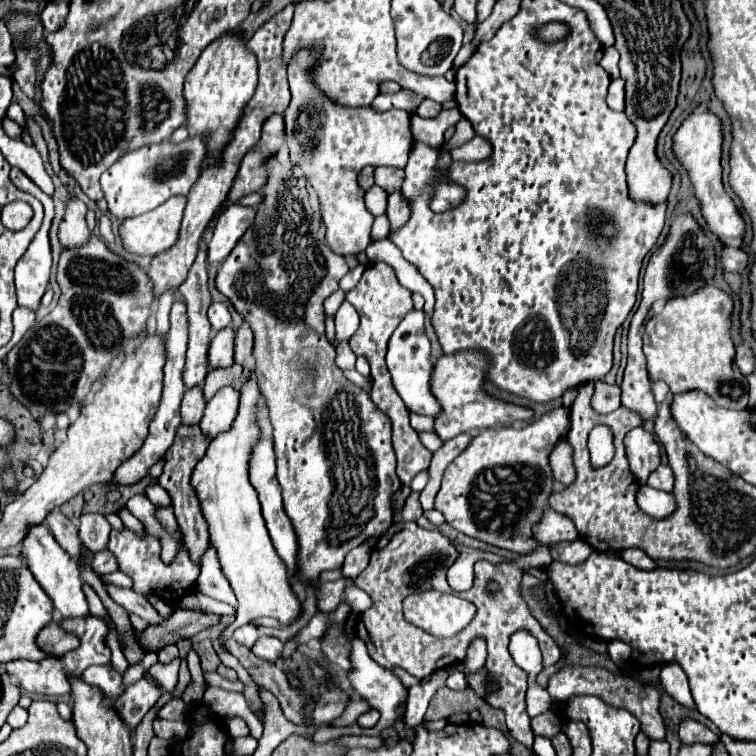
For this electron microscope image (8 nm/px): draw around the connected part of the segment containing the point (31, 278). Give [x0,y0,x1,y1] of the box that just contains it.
[10,167,54,311]

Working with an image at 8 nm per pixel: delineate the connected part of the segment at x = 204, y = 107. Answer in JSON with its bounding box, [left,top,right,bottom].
[184,29,258,159]

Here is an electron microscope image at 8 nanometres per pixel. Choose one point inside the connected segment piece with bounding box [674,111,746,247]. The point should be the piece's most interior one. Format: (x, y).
(698, 143)

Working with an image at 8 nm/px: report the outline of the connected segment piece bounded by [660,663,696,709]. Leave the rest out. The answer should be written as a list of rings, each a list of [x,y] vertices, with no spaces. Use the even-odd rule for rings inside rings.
[[[666,663],[666,665],[662,667],[662,673],[660,673],[660,683],[662,683],[662,687],[664,687],[678,703],[682,703],[682,705],[688,707],[688,709],[694,709],[694,707],[696,707],[696,705],[694,705],[694,699],[692,699],[692,695],[690,695],[688,679],[686,679],[686,675],[684,675],[684,671],[682,671],[680,665],[676,665],[676,663]]]

